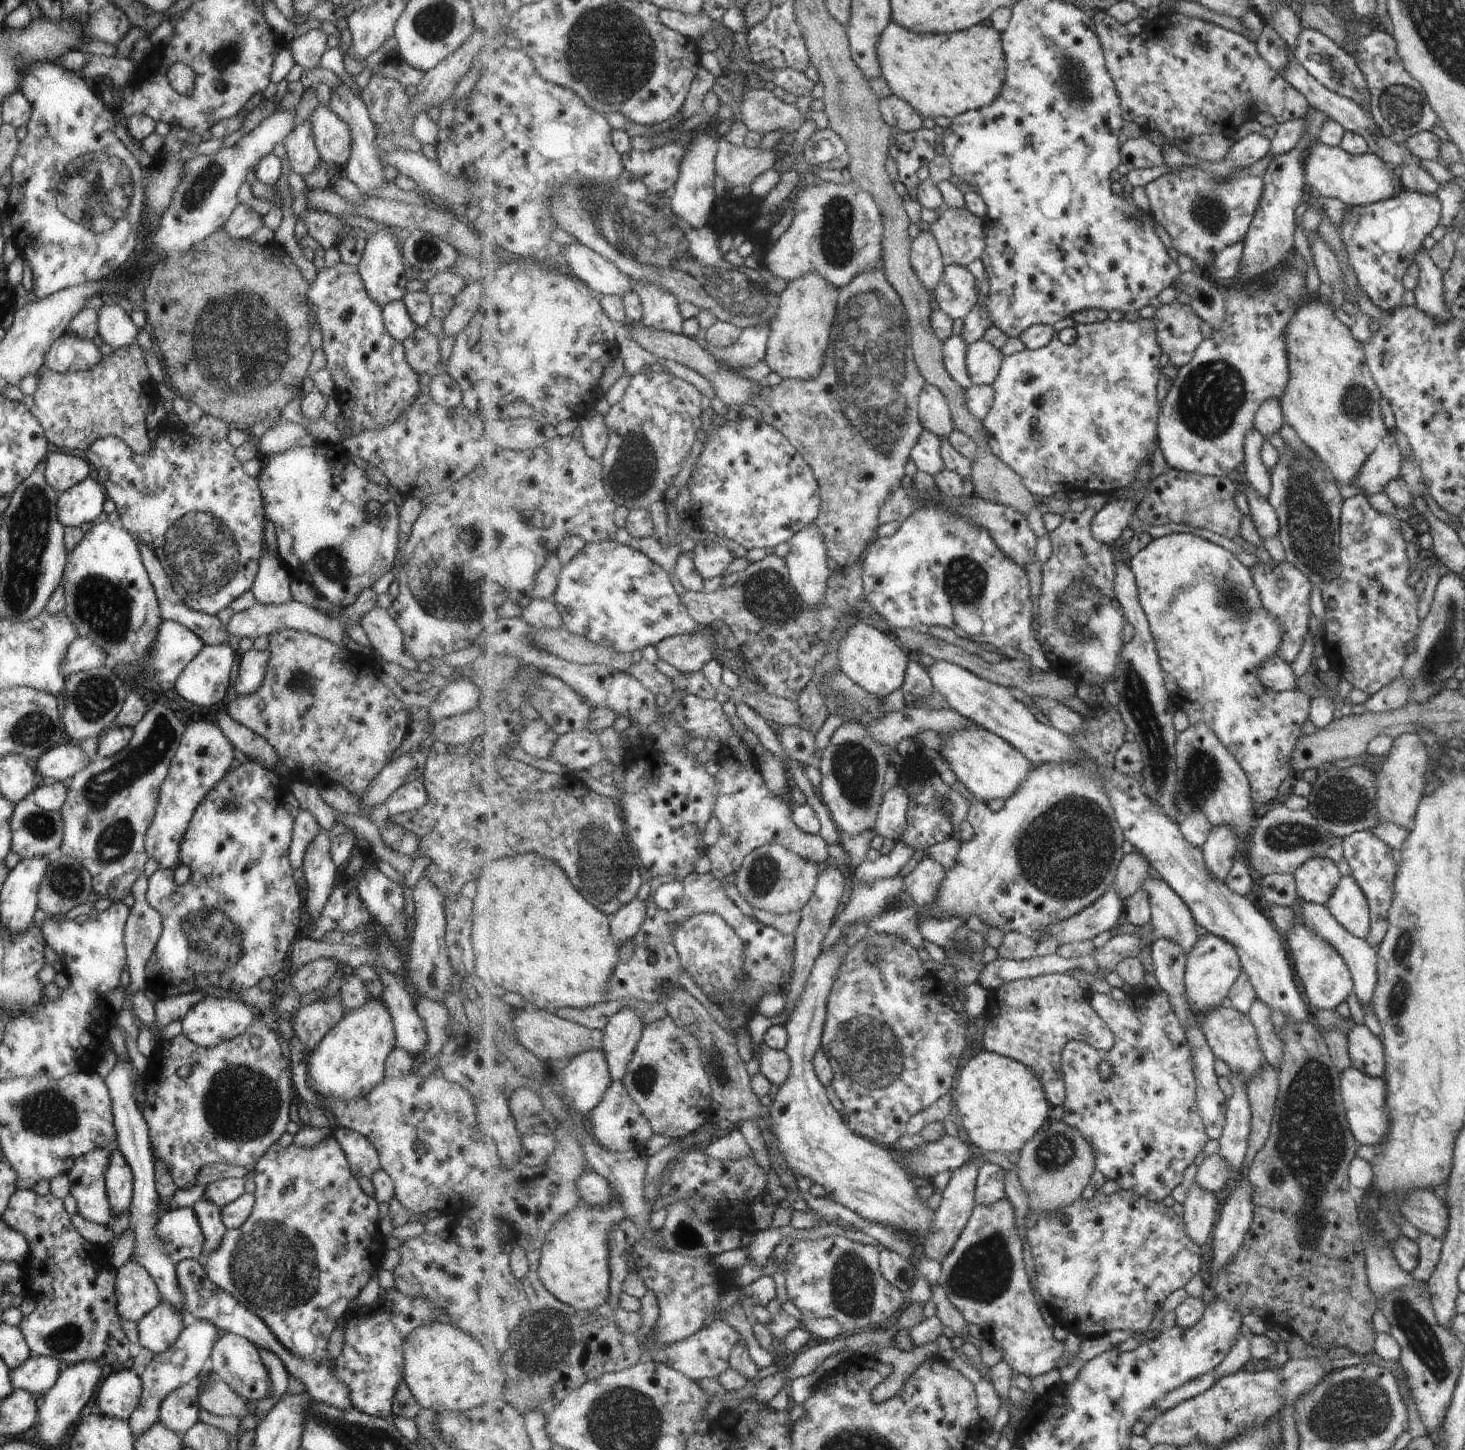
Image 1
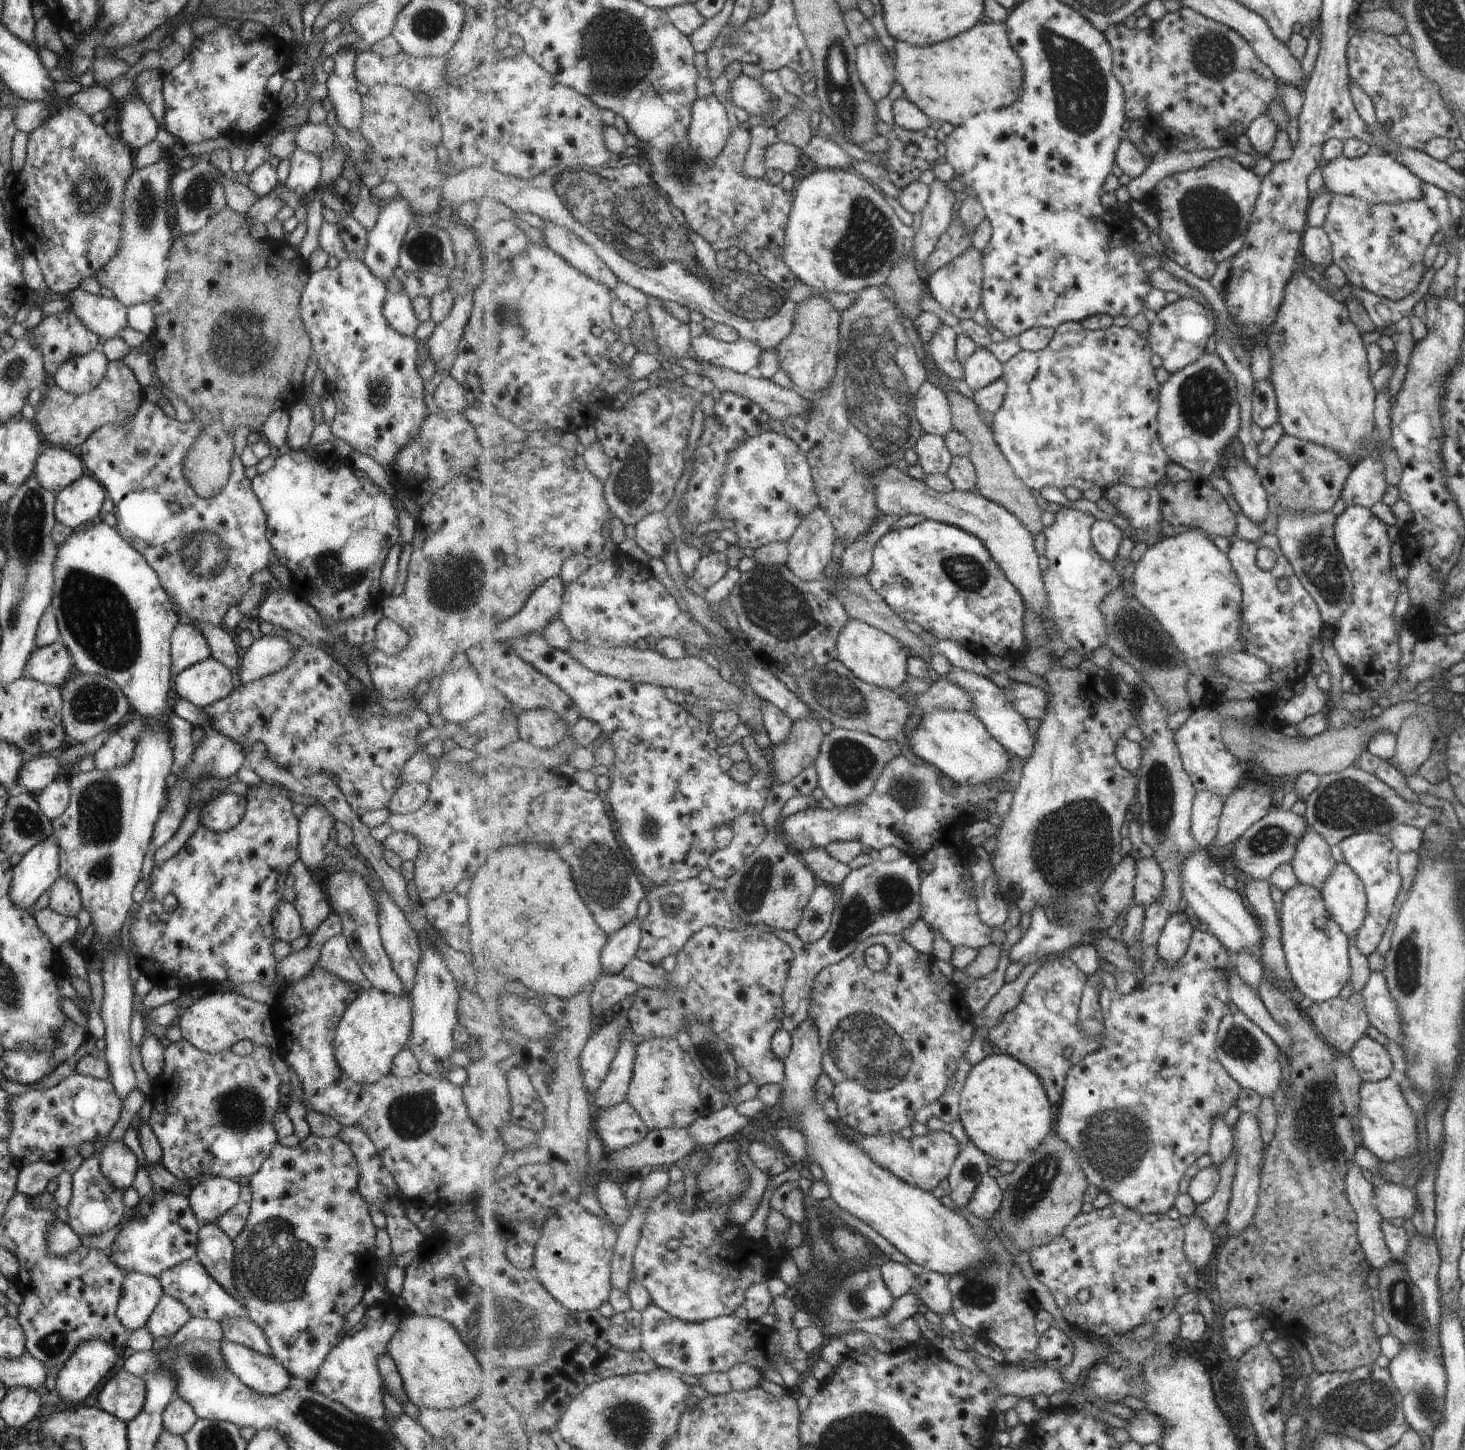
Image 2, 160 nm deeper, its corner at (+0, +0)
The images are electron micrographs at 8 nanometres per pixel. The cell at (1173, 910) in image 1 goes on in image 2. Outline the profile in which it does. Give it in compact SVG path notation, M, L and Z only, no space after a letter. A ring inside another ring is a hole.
M1154 857L1136 860L1137 878L1135 900L1137 905L1150 907L1164 891L1164 870Z

